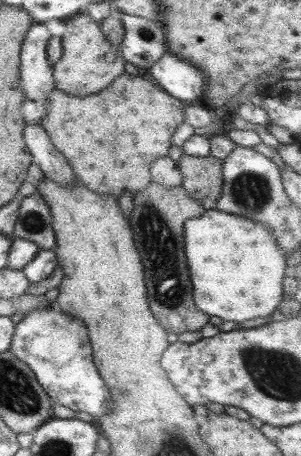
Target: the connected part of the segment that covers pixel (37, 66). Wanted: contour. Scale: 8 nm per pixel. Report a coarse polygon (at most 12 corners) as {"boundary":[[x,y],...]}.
{"boundary":[[32,22],[22,40],[19,86],[24,122],[39,122],[55,88],[51,38]]}

